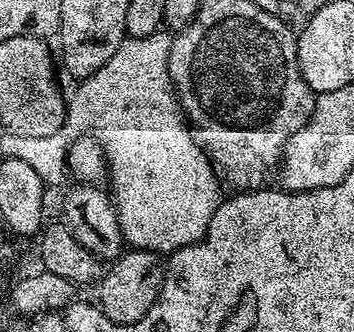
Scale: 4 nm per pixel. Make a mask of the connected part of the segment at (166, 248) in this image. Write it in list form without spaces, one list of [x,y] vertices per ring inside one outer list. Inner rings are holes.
[[[160,30],[145,38],[124,39],[123,44],[117,50],[117,54],[113,54],[113,58],[109,58],[109,62],[105,62],[105,66],[101,66],[101,70],[97,70],[87,80],[80,80],[74,85],[76,87],[75,93],[69,96],[69,99],[66,101],[63,128],[57,130],[55,134],[47,138],[41,138],[37,142],[37,148],[39,148],[37,167],[44,185],[51,186],[51,184],[61,183],[63,176],[65,177],[67,172],[67,149],[69,147],[68,132],[75,132],[71,134],[86,134],[90,139],[97,141],[100,146],[102,146],[103,156],[107,160],[109,185],[111,184],[109,192],[113,197],[115,210],[119,213],[119,225],[123,231],[124,241],[126,241],[132,249],[156,254],[170,254],[190,244],[198,244],[200,240],[206,237],[209,222],[213,218],[215,211],[219,209],[221,203],[221,195],[219,196],[219,188],[221,189],[220,177],[217,175],[216,169],[213,167],[211,161],[207,159],[207,154],[203,151],[203,147],[195,140],[195,133],[191,125],[187,123],[179,107],[179,97],[175,94],[171,82],[171,75],[169,74],[169,66],[167,65],[169,62],[169,50],[171,49],[172,37],[170,35],[166,36],[166,34],[168,35],[166,31]]]

